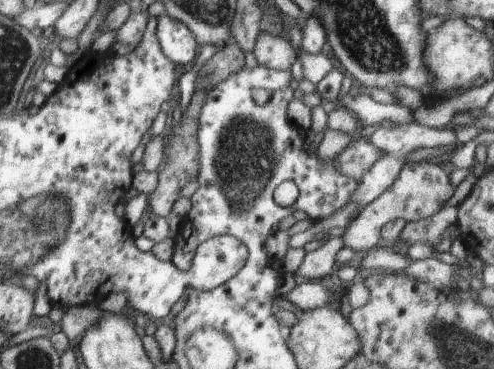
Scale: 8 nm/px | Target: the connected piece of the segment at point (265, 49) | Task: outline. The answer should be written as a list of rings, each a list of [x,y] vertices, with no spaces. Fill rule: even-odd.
[[[261,32],[254,47],[254,57],[257,63],[276,70],[297,70],[297,50],[293,45],[271,32]]]

